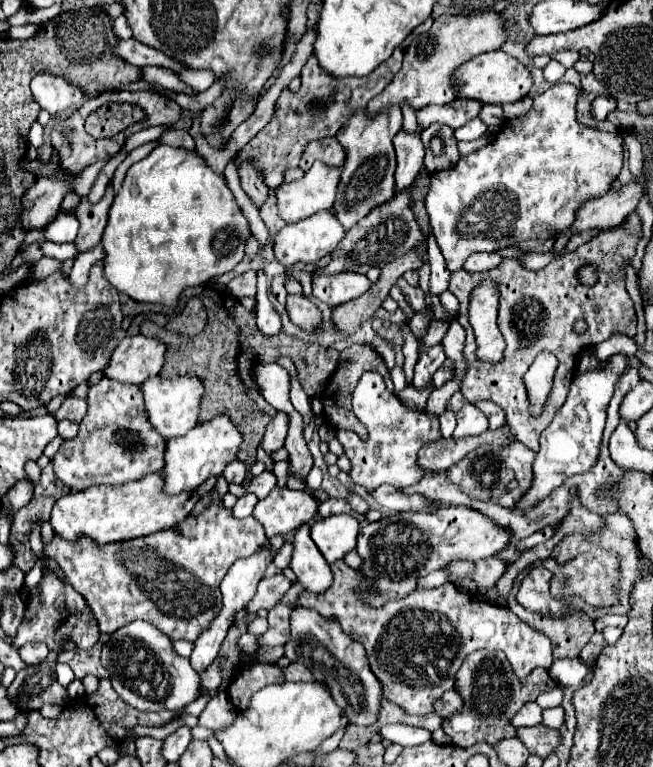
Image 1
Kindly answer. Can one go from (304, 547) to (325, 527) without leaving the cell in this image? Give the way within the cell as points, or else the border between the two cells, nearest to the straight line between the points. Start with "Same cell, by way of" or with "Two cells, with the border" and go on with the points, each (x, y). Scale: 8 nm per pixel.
Two cells, with the border (311, 526), (310, 536), (314, 544), (326, 559), (326, 562), (331, 565)

